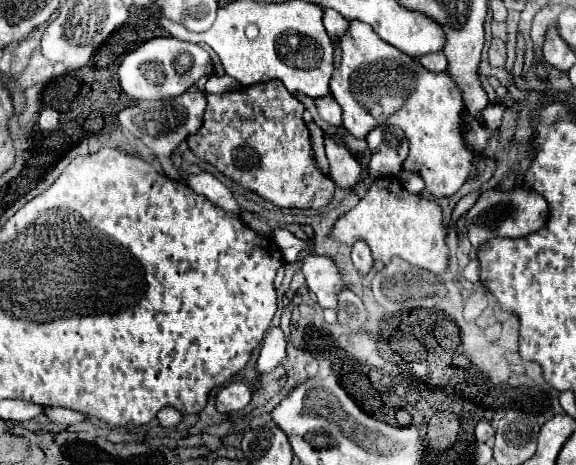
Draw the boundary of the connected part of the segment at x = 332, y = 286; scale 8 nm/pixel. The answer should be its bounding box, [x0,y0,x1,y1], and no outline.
[302,255,346,311]

